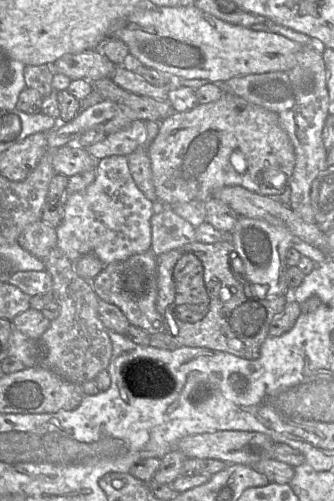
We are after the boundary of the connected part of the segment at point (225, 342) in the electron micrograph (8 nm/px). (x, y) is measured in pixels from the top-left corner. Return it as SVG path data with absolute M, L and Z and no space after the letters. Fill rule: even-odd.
M224 239L211 244L206 244L199 241L186 244L180 248L157 256L157 267L158 296L156 301L156 308L162 316L165 333L173 337L181 346L204 347L212 350L230 353L245 359L256 359L260 356L262 345L269 336L269 328L272 321L284 311L287 303L289 300L291 300L291 290L288 294L279 296L259 297L256 295L251 287L251 284L243 277L243 262L235 255L234 245L229 239Z

